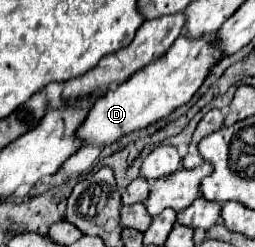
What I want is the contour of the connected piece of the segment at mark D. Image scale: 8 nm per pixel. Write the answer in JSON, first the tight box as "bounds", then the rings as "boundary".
{"bounds":[76,35,222,147],"boundary":[[[180,35],[170,47],[170,51],[162,55],[162,59],[146,65],[142,71],[136,71],[126,83],[100,95],[90,107],[80,129],[76,131],[76,137],[84,145],[106,147],[116,143],[120,137],[128,133],[146,129],[148,125],[168,117],[174,109],[186,105],[206,79],[208,71],[220,59],[222,59],[220,51],[208,43],[208,37],[188,39],[186,35]]]}

